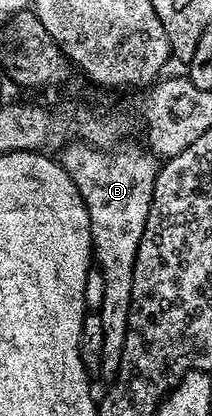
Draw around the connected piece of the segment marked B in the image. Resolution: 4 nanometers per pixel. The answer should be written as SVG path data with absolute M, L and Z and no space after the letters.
M68 144L63 147L58 161L74 180L92 225L94 262L105 278L105 296L99 308L104 329L104 347L100 357L99 377L115 379L120 361L124 337L130 316L134 260L138 256L138 244L142 232L146 232L146 216L150 216L150 204L154 196L158 158L152 152L120 150L111 154L108 148L87 144Z

